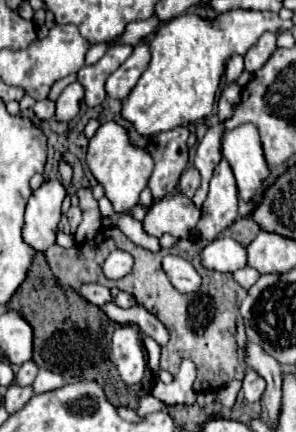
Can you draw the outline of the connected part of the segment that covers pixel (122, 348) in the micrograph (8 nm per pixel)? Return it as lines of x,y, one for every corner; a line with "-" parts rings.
121,326
115,330
111,339
111,359
128,386
141,382
147,362
135,326

